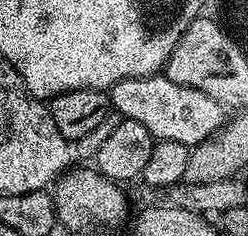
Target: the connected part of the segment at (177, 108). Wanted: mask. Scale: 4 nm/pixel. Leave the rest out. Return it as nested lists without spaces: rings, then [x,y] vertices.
[[[162,73],[121,80],[111,86],[109,97],[112,111],[120,119],[137,120],[137,124],[145,124],[145,128],[149,128],[152,138],[185,144],[189,148],[216,134],[225,121],[224,107],[219,106],[217,100],[205,96],[205,92],[197,92],[197,88],[173,84],[173,80]]]

